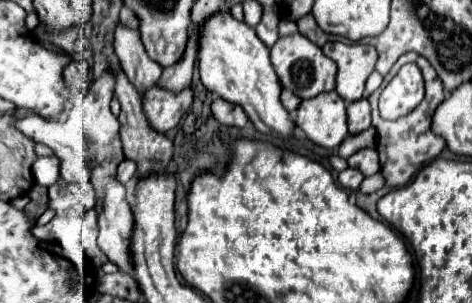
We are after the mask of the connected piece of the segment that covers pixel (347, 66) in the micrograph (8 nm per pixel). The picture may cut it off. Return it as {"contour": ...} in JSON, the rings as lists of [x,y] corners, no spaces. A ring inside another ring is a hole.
{"contour":[[[336,41],[336,43],[326,43],[322,51],[338,65],[336,93],[346,103],[362,99],[366,79],[376,65],[376,57],[378,57],[376,49],[372,45],[362,45],[362,43],[346,45]]]}

